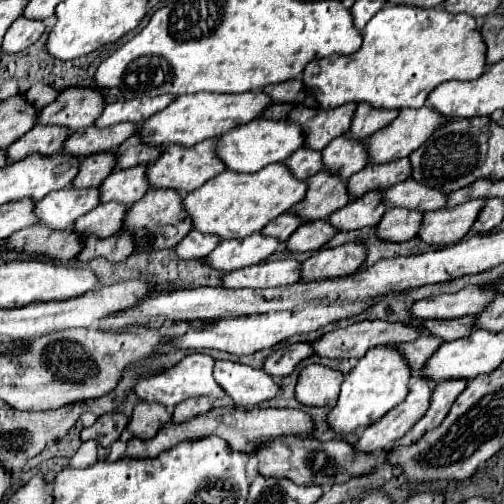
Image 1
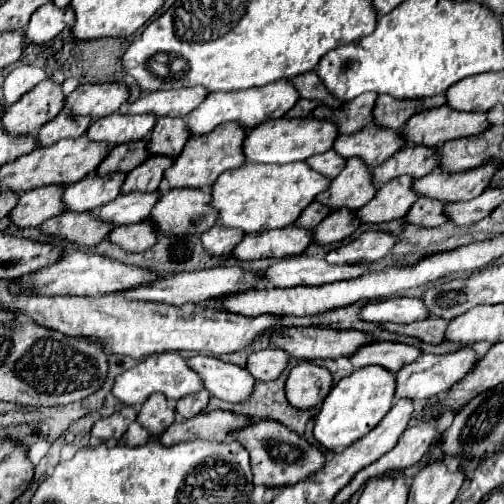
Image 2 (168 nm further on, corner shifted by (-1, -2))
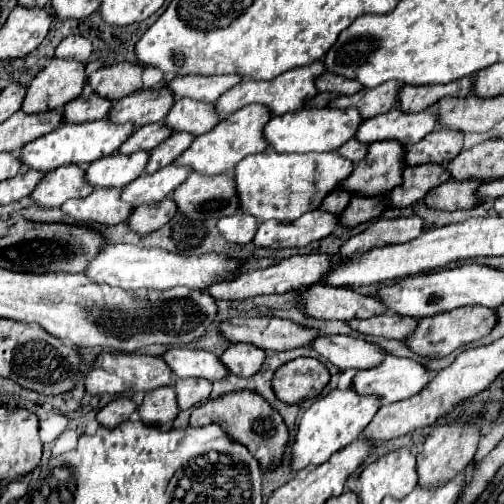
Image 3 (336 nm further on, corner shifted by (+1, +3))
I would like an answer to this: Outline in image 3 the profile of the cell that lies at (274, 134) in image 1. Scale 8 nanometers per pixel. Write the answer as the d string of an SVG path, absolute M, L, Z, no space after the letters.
M323 107L323 109L299 109L293 113L283 113L273 117L265 125L265 139L269 141L271 149L279 153L323 153L323 151L335 151L343 143L355 137L359 125L361 125L361 113L357 109L335 109L335 107Z

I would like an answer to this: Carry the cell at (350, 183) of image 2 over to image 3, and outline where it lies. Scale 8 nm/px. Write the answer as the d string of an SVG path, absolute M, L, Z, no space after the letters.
M397 141L369 145L369 155L357 163L355 171L341 183L343 189L361 195L379 195L401 183L405 167L405 147Z

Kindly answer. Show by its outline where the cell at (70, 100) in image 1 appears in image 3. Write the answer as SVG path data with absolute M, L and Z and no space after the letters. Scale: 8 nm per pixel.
M117 63L117 65L101 67L95 73L91 73L89 85L97 95L109 101L117 101L141 89L141 73L143 73L143 65Z

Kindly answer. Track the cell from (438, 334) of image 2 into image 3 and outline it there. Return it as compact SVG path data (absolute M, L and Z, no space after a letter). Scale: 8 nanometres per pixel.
M385 313L385 315L375 315L369 319L351 319L347 321L347 325L353 331L359 331L363 335L377 335L377 337L387 337L387 339L407 339L413 333L413 327L417 325L417 321L411 317Z

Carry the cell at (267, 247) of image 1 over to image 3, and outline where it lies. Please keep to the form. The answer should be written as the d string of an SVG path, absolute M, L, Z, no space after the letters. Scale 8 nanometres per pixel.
M315 209L293 223L277 223L275 219L263 221L257 235L257 247L269 249L285 249L285 247L305 247L313 241L321 241L335 233L339 227L339 213L329 213L325 209Z

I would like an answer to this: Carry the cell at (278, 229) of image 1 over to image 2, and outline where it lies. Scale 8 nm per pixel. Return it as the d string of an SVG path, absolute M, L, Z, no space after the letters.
M311 202L299 216L299 220L295 224L299 224L299 228L315 228L331 210L319 202Z

